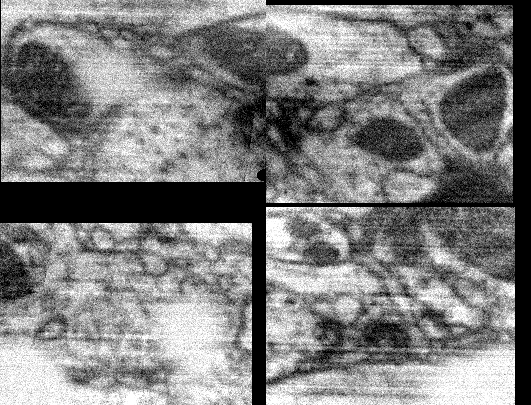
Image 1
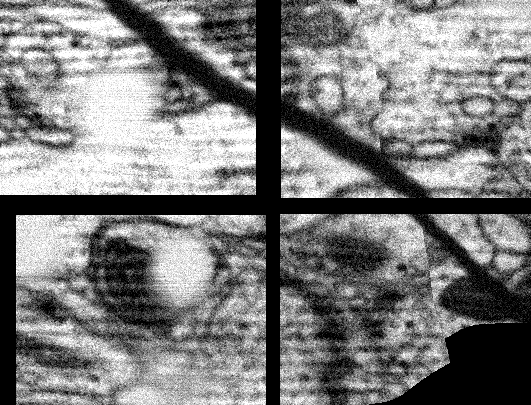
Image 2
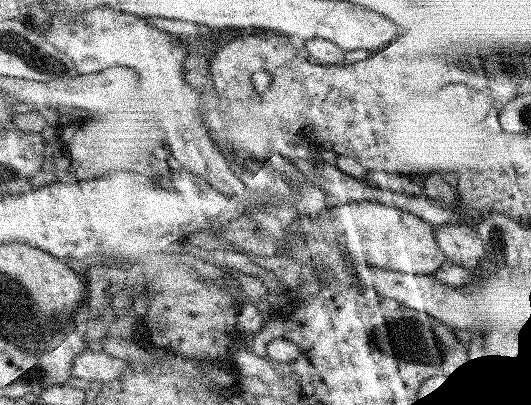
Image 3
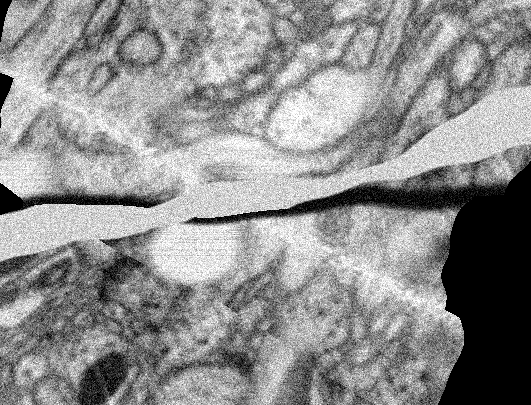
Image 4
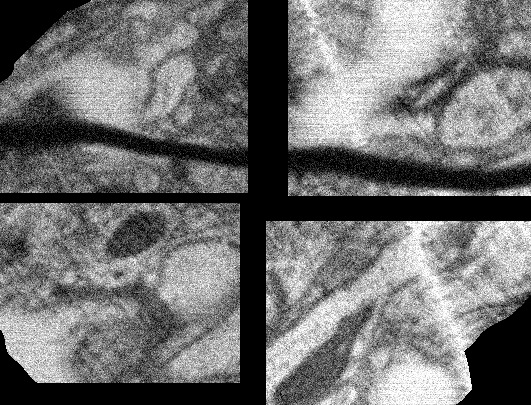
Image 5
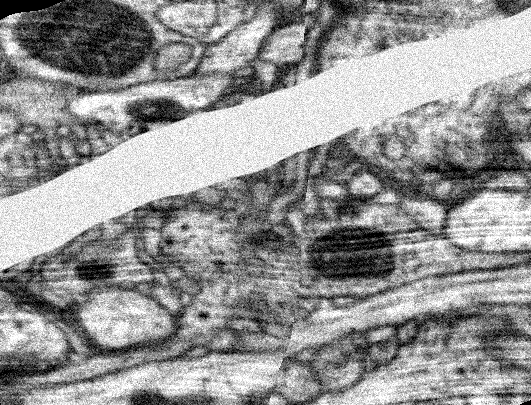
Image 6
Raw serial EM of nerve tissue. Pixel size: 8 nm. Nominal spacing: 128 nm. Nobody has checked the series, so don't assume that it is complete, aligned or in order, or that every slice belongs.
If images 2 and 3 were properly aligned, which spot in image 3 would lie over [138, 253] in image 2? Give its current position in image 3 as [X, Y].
[15, 288]

